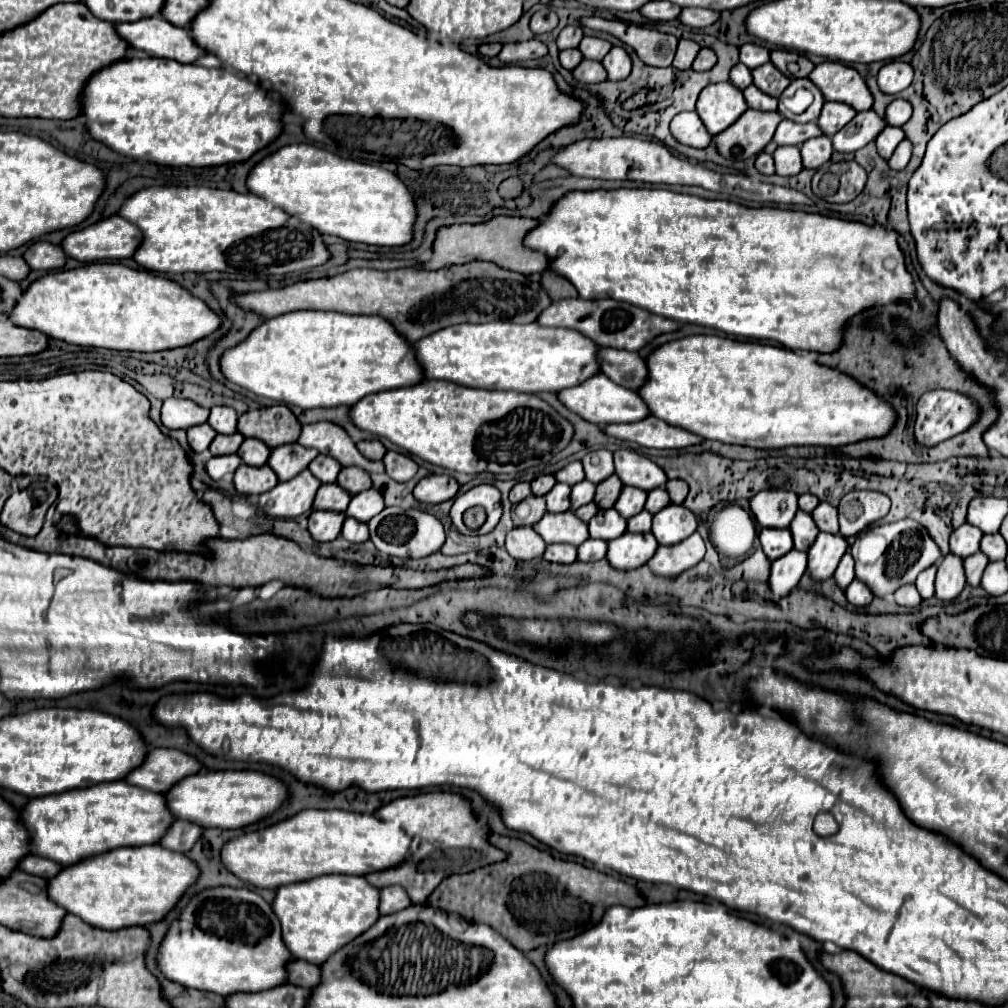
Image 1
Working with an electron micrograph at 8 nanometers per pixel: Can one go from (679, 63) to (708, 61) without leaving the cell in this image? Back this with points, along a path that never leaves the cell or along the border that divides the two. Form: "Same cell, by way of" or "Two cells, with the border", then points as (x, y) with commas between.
Two cells, with the border (691, 69), (692, 64), (695, 62), (695, 57), (697, 57), (697, 53), (699, 53), (702, 47)

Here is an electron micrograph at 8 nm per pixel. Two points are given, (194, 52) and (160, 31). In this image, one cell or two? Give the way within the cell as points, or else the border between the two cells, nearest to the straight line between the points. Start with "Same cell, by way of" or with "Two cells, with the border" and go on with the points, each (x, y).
Same cell, by way of (168, 36)

